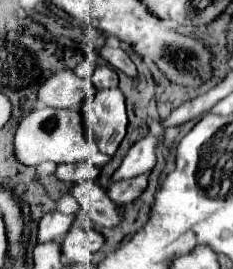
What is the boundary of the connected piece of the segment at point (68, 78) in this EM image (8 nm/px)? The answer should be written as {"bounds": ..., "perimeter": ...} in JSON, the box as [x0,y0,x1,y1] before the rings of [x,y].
{"bounds":[39,69,85,109],"perimeter":[[[71,69],[53,73],[39,87],[39,105],[45,105],[45,107],[75,109],[83,103],[83,97],[85,97],[83,79]]]}

